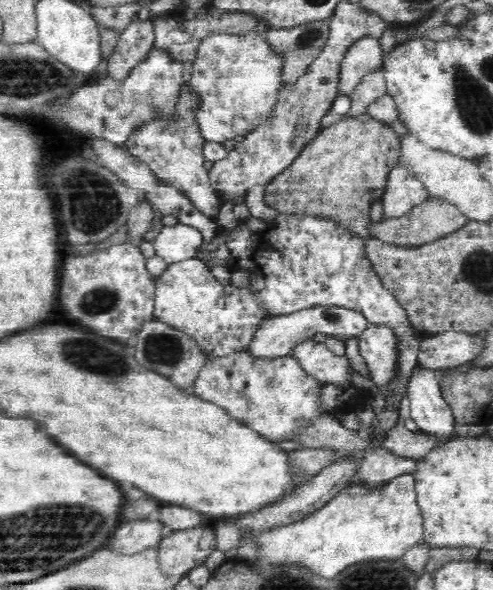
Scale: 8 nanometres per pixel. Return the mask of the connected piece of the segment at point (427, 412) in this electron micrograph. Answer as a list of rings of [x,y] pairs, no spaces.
[[[417,365],[415,368],[418,370],[414,370],[411,373],[407,390],[407,397],[410,401],[410,419],[415,421],[420,432],[440,436],[440,438],[454,439],[454,435],[456,435],[454,432],[454,414],[448,402],[443,399],[443,395],[440,393],[440,383],[437,380],[436,372],[420,365]]]

